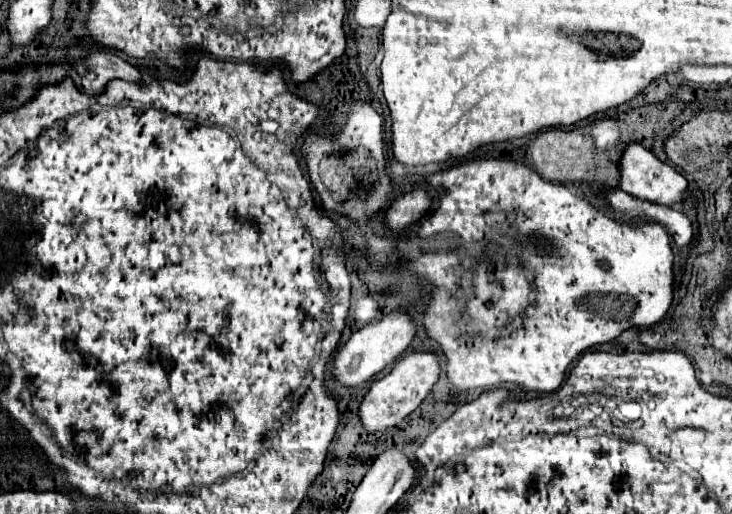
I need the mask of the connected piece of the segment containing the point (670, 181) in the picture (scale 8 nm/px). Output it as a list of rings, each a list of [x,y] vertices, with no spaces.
[[[631,143],[625,149],[625,153],[621,157],[619,171],[621,171],[619,189],[623,189],[625,193],[631,193],[631,195],[635,195],[635,197],[639,197],[643,201],[659,203],[659,205],[667,205],[667,207],[685,201],[685,191],[689,189],[687,179],[679,171],[675,171],[671,165],[659,161],[649,149],[645,149],[639,143]]]

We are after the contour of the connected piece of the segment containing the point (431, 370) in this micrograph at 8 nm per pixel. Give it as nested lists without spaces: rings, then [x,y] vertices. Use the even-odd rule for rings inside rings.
[[[411,353],[405,359],[401,359],[389,375],[375,381],[369,389],[369,393],[359,403],[359,419],[363,423],[363,429],[367,433],[379,433],[385,429],[391,429],[399,425],[409,413],[413,413],[421,401],[427,397],[429,389],[439,379],[439,361],[433,353]]]

